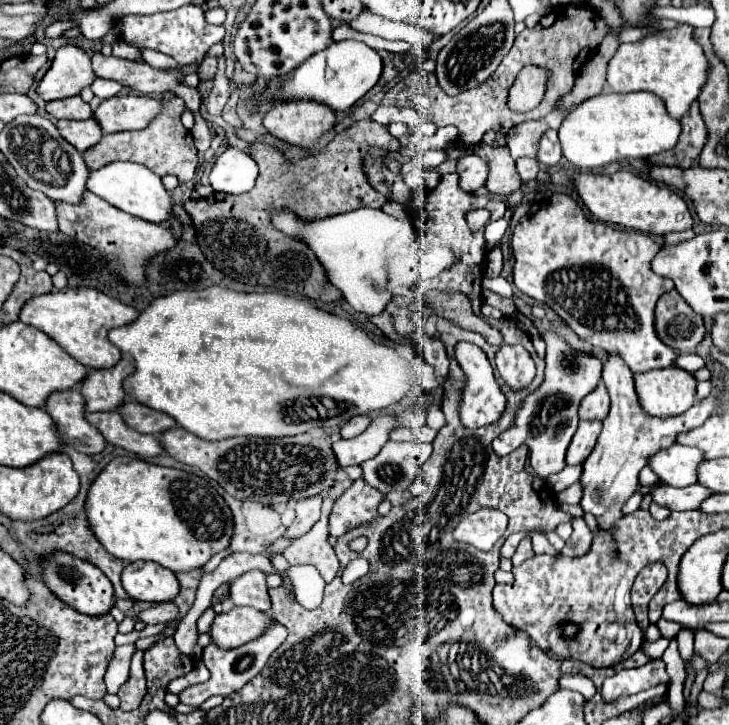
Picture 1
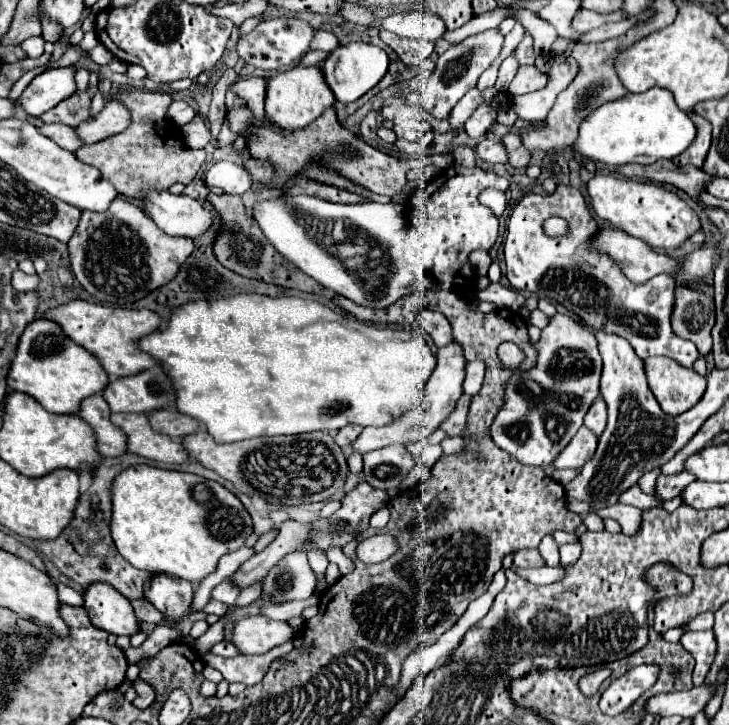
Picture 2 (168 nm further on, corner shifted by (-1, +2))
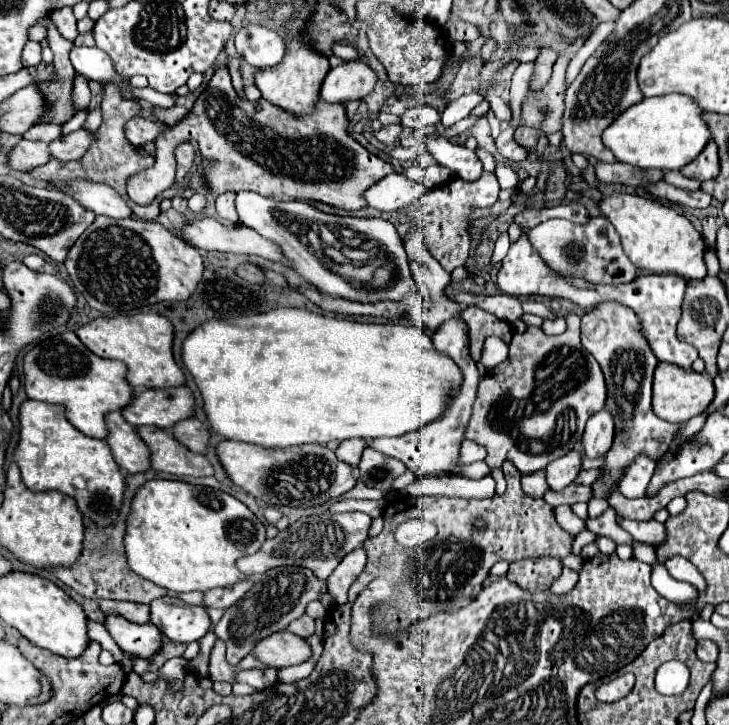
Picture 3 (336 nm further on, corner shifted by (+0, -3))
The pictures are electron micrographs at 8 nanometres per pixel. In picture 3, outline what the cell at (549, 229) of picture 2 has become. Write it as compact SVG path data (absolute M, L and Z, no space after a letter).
M593 217L587 225L575 225L565 219L549 219L529 231L529 241L543 261L565 277L583 277L591 283L629 283L637 279L637 267L625 257L613 225L605 217Z

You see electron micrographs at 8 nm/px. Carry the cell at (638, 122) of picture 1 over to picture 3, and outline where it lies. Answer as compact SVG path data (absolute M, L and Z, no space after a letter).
M661 95L645 97L621 113L601 135L603 145L611 149L617 161L629 163L643 169L677 171L691 163L707 145L711 133L707 123L701 119L701 109L687 95Z

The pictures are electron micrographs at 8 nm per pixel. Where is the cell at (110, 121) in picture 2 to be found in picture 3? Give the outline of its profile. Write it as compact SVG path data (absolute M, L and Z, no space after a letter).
M79 129L79 131L73 131L57 141L51 143L51 155L59 161L73 161L73 159L79 159L81 155L85 155L89 151L89 147L93 145L95 141L95 131L89 133L87 129Z

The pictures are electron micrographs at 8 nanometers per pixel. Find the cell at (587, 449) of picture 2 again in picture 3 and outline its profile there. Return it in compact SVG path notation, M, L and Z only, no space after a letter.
M571 449L567 455L563 455L561 459L555 459L547 465L545 473L547 473L547 483L553 491L561 491L563 487L567 487L581 471L581 463L583 463L585 453L581 449Z

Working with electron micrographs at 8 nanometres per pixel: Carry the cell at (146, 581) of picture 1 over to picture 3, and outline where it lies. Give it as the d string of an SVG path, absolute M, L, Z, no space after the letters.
M159 597L151 603L151 623L177 643L199 641L211 627L205 607L185 605L175 597L173 601Z

